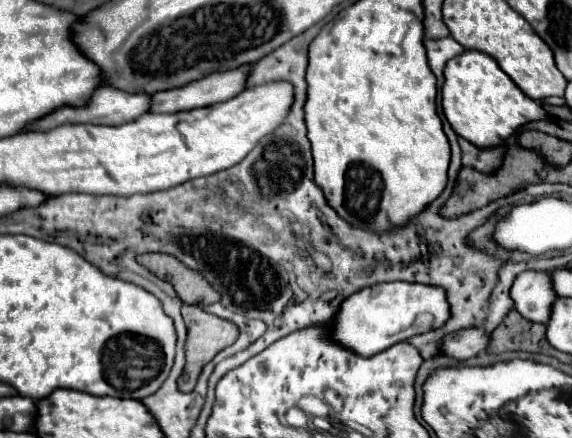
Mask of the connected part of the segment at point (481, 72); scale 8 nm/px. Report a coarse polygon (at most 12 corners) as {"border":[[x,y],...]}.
{"border":[[488,54],[444,68],[442,108],[476,148],[546,118]]}

